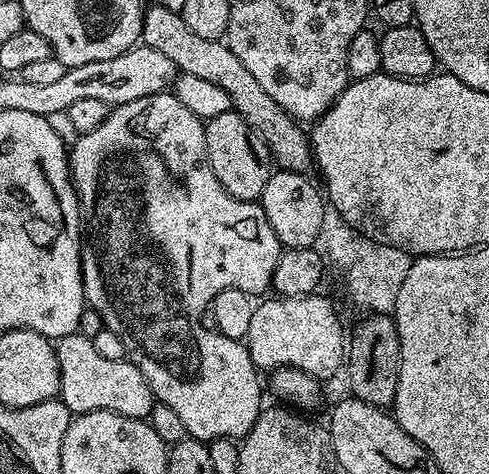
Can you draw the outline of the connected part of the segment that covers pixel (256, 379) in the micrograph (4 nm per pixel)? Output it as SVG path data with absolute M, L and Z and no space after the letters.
M166 92L163 94L152 94L151 96L143 96L139 100L131 100L127 104L122 106L115 106L110 109L107 120L103 120L103 124L99 124L99 128L95 128L91 132L80 135L76 139L78 142L72 143L71 149L68 151L69 155L69 168L71 171L71 177L73 180L73 188L77 191L77 203L81 205L81 212L84 218L83 222L83 245L81 247L81 275L83 276L83 292L85 293L85 304L90 311L93 310L102 318L104 329L115 332L115 336L119 336L119 340L123 340L123 348L125 349L125 356L128 361L135 364L135 368L139 368L139 372L143 372L143 376L147 380L147 384L151 388L154 399L156 401L167 404L167 408L173 409L179 415L179 421L183 423L186 435L190 438L197 438L200 442L206 444L214 442L216 438L232 438L234 440L240 440L245 437L246 434L251 432L251 428L255 424L255 420L261 415L263 409L263 403L261 403L261 390L263 394L263 378L259 373L256 366L254 366L251 356L249 355L248 345L242 344L237 340L216 340L217 342L209 342L211 340L211 334L203 328L201 323L201 317L206 308L215 300L215 296L219 292L223 292L227 288L239 288L243 292L252 294L254 296L261 296L266 293L272 287L273 273L275 272L275 264L279 264L279 256L282 252L281 241L279 236L275 236L275 228L271 228L271 224L267 220L267 216L263 212L260 201L256 202L244 202L239 200L235 196L231 196L223 188L223 184L219 184L219 180L215 180L215 172L211 172L209 163L205 160L205 122L202 119L195 116L195 112L190 112L188 108L183 108L183 104L178 100L177 95L172 92Z

